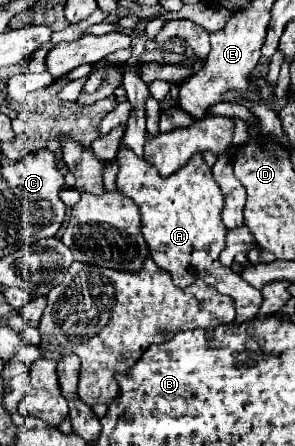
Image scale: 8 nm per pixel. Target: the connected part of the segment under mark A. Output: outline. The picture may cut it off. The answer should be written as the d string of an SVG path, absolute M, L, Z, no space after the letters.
M125 147L119 149L117 163L117 187L123 195L139 205L143 223L141 231L153 261L173 277L173 283L179 289L189 287L195 279L203 279L205 283L217 287L219 293L229 295L235 301L237 309L235 323L255 319L255 311L259 311L261 299L259 291L247 287L247 283L243 283L243 279L231 271L231 267L223 267L219 263L219 253L225 249L227 235L227 229L221 221L223 195L219 195L219 187L215 187L211 167L205 165L203 157L199 153L193 155L185 167L165 179L155 171L155 167L151 167L145 159L139 159L133 151L127 151Z

